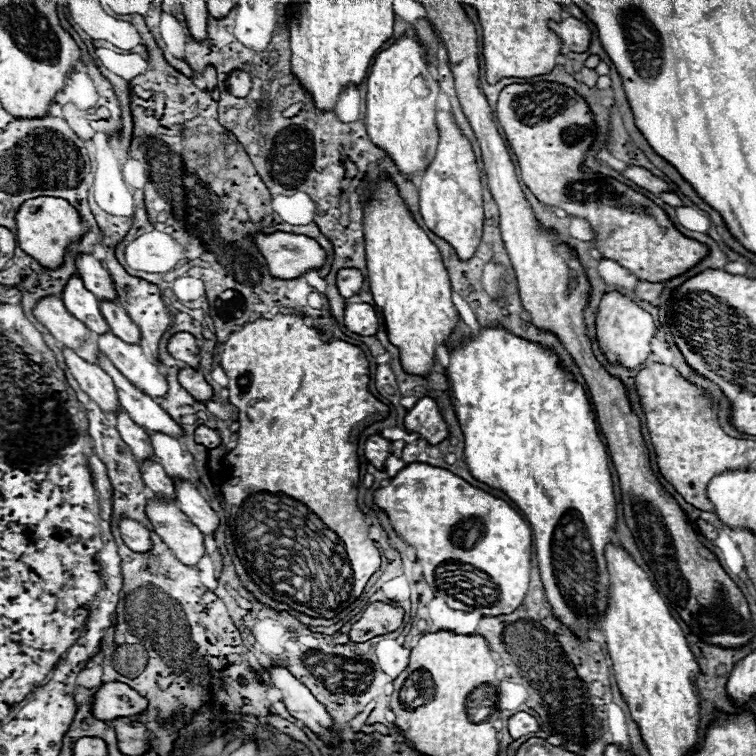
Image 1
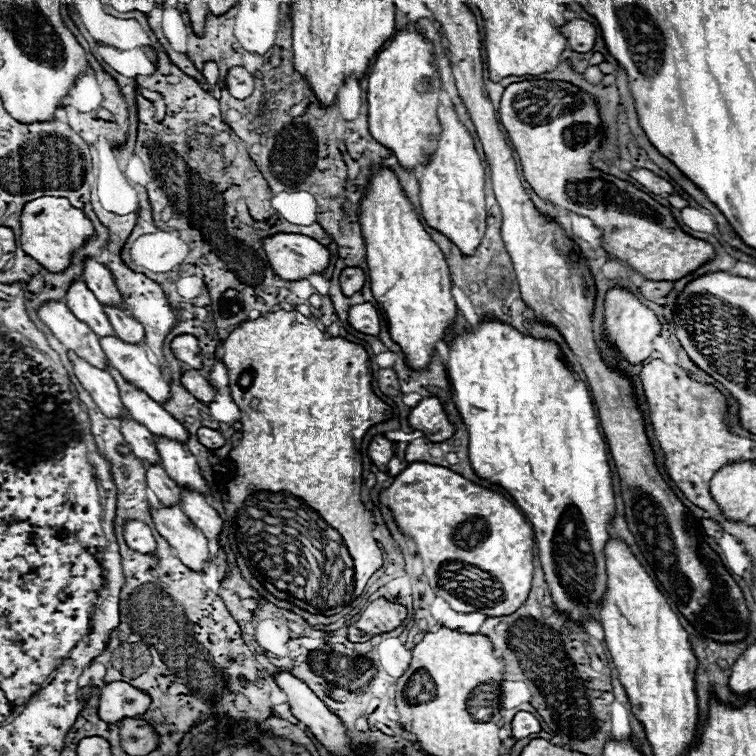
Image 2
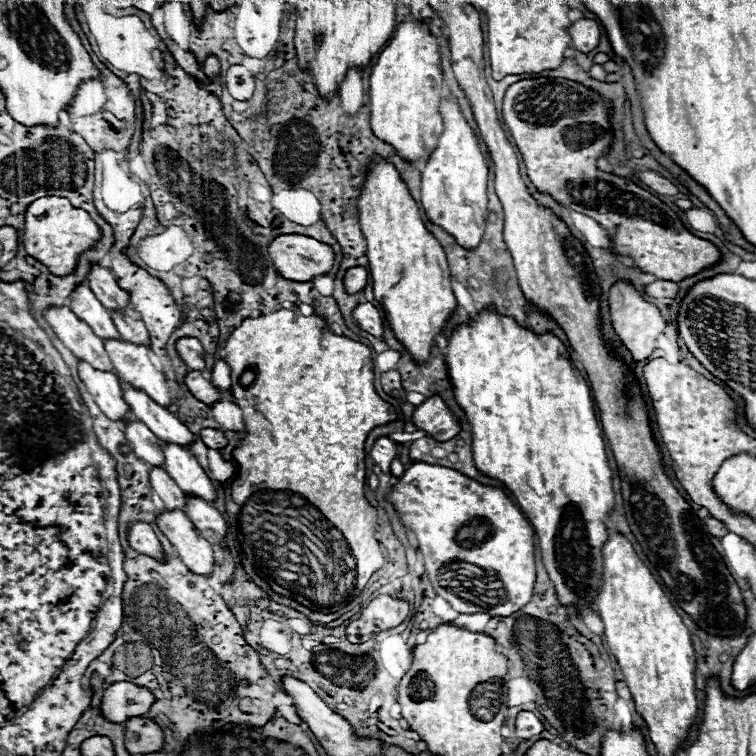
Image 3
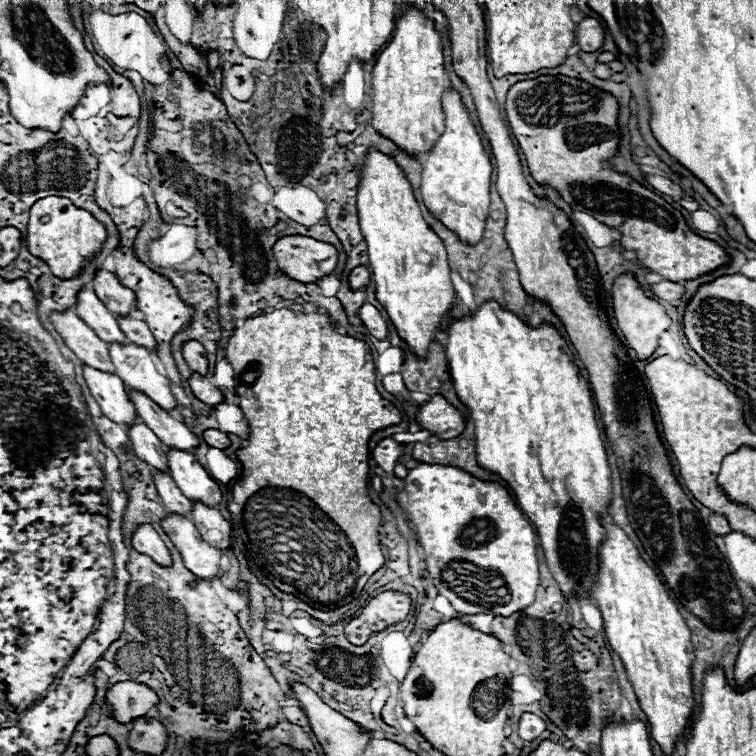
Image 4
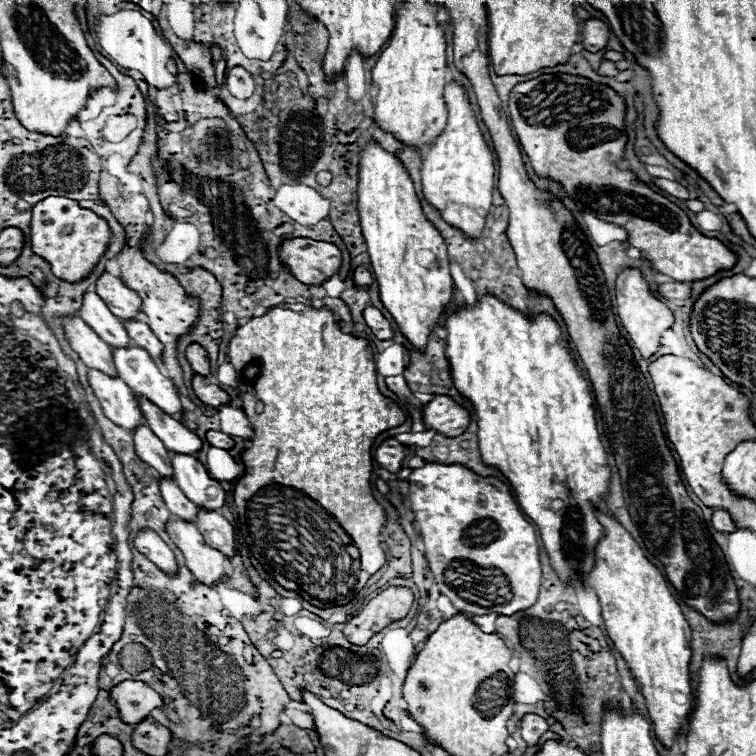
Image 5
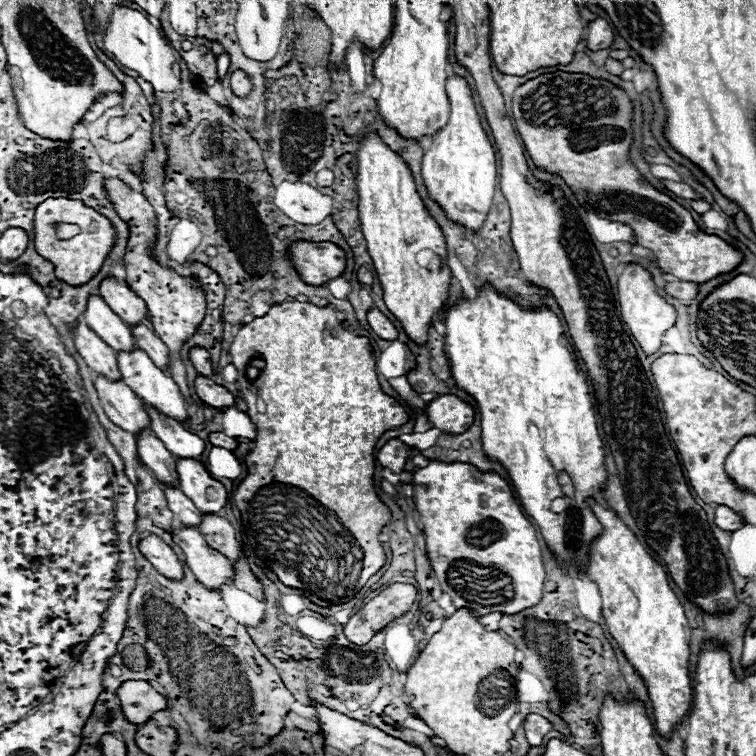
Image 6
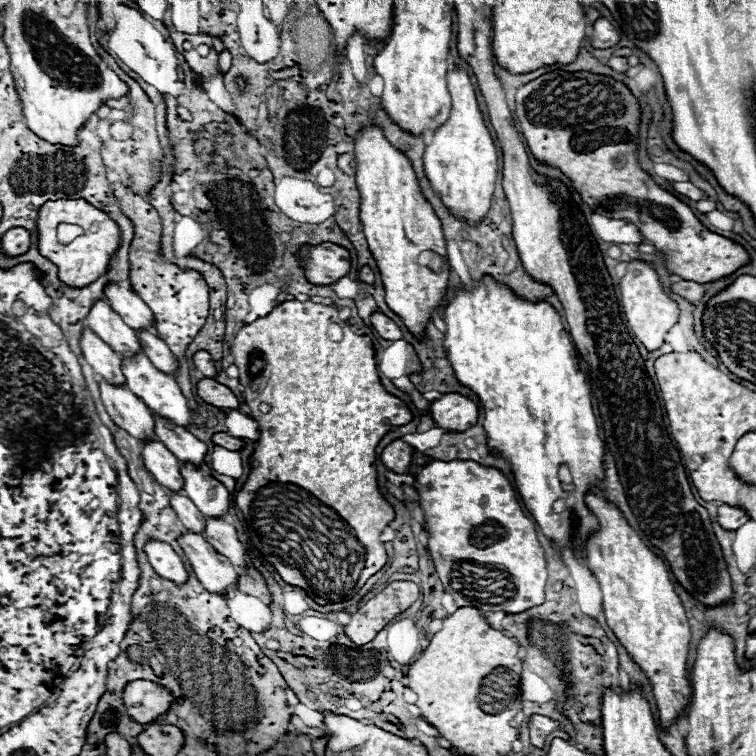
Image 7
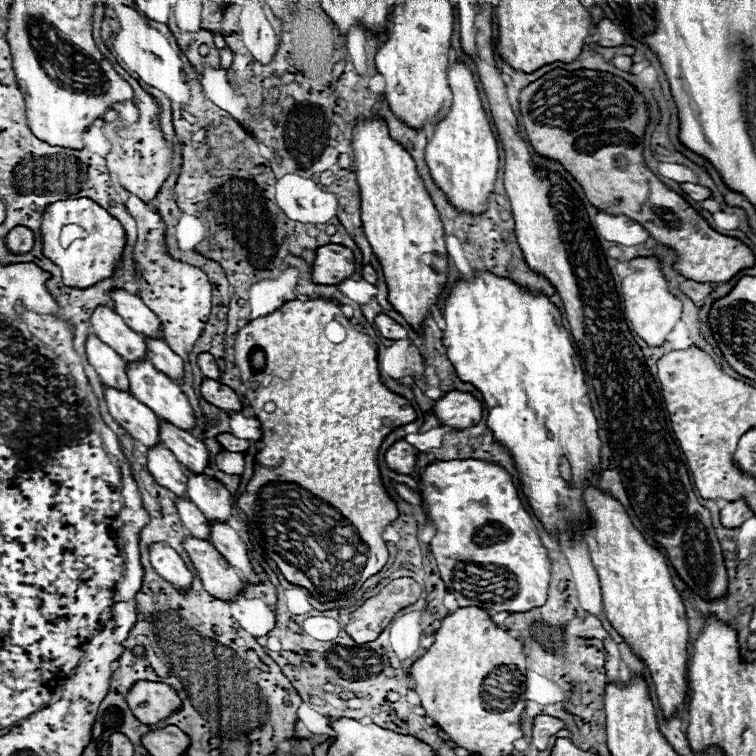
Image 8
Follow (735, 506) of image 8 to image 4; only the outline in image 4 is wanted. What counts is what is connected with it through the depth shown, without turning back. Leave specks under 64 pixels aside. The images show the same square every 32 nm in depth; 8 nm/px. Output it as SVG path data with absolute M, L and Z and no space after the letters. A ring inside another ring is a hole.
M712 514L712 516L708 518L708 528L710 528L712 532L716 532L716 534L728 534L728 532L732 532L726 516L720 516L720 514Z

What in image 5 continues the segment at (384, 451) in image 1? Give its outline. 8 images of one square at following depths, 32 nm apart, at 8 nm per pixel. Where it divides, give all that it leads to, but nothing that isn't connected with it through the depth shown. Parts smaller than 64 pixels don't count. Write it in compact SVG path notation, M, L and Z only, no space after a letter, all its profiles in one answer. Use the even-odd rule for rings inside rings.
M394 438L386 440L376 452L374 452L374 460L386 468L388 472L396 474L402 468L402 460L406 456L406 446Z

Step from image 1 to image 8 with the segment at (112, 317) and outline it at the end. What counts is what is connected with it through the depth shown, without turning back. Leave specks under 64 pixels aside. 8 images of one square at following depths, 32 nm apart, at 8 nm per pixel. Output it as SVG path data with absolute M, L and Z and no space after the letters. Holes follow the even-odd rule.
M146 338L146 342L148 342L148 358L156 366L156 370L180 382L184 378L184 360L178 354L174 354L164 340Z

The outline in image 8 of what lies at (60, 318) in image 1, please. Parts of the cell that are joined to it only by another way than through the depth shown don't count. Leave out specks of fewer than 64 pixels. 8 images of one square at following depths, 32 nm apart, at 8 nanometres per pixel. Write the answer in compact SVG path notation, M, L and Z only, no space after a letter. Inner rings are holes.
M90 334L86 342L86 354L88 362L96 368L102 382L116 390L130 392L130 380L126 374L126 362L120 354L116 354L110 346L100 342L94 334Z

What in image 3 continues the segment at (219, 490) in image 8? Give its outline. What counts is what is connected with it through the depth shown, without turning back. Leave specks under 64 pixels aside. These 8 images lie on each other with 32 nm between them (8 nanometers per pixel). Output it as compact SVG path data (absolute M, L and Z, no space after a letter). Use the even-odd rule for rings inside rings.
M162 444L162 450L164 450L164 458L166 458L166 472L180 486L180 490L184 494L198 496L198 498L206 500L208 504L218 500L216 486L206 476L206 472L202 470L202 466L198 464L198 460L192 452L188 452L180 446L172 446L172 444Z

